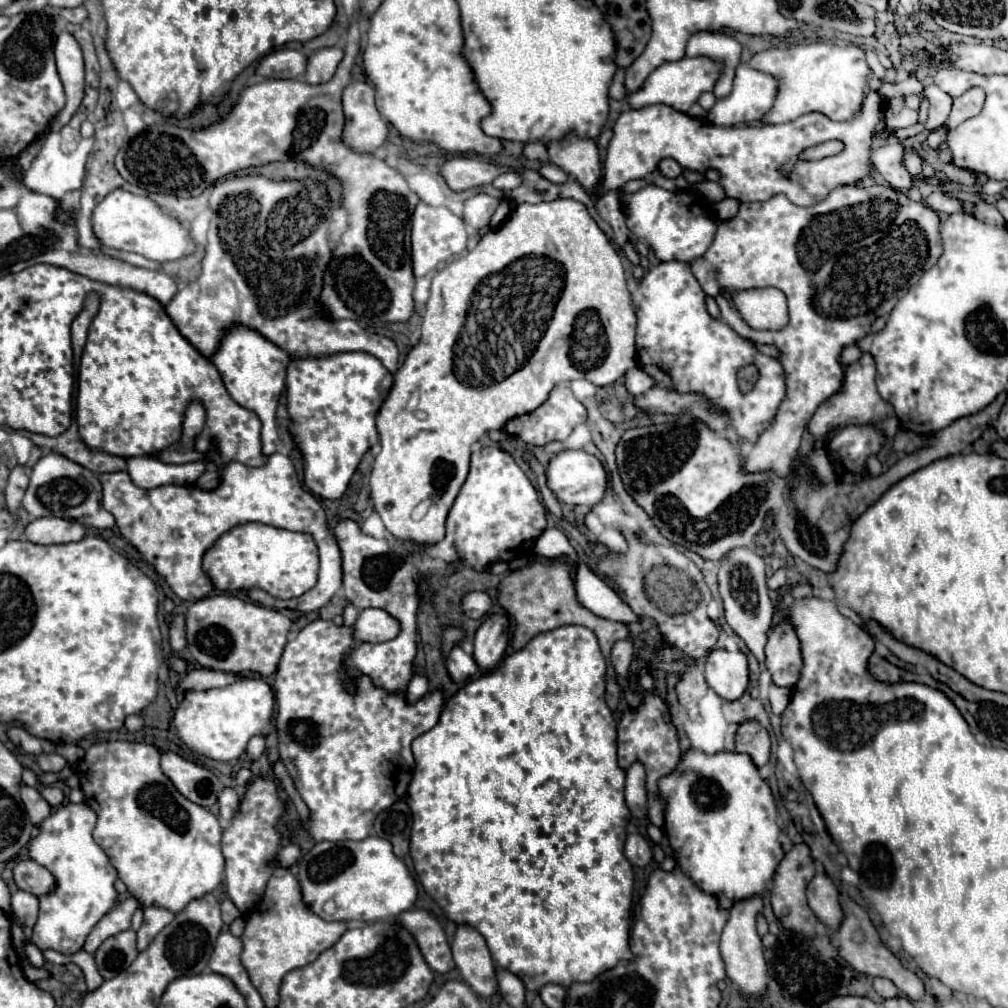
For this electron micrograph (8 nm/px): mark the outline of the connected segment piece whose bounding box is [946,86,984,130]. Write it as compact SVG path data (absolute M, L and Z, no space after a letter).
M976 86L972 90L966 90L960 98L954 98L950 116L946 120L946 128L952 130L958 124L962 124L964 120L976 116L982 110L982 106L984 106L984 90L980 90Z

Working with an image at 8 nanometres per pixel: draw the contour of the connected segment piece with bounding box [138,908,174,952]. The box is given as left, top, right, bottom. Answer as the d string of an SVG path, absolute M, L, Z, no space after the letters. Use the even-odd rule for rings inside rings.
M144 908L144 924L138 930L138 950L146 950L152 938L168 924L174 920L174 914L164 910L164 908Z

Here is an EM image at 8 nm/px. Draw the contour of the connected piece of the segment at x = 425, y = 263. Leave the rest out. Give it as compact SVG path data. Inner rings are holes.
M420 202L412 216L412 270L414 276L426 276L428 272L434 272L442 262L452 258L454 254L462 254L466 248L466 226L460 216L454 216L444 206L428 206Z

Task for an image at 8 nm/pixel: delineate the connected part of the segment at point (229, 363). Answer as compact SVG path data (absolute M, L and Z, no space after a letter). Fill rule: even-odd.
M230 326L224 330L224 338L218 342L218 350L208 356L208 360L220 370L220 376L224 378L224 386L228 394L244 408L254 410L262 420L262 454L270 456L276 452L278 432L274 424L276 406L280 400L280 394L284 390L284 378L286 378L286 366L290 362L290 356L286 350L278 348L274 342L264 338L258 330L252 330L248 326Z

